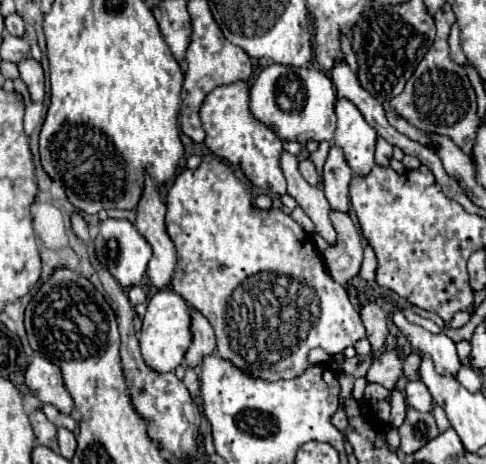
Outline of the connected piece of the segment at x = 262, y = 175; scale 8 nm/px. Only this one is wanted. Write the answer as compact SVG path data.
M230 84L224 88L216 88L208 94L208 100L204 100L204 108L200 110L202 126L206 130L206 146L220 158L224 158L232 166L240 166L248 180L262 188L268 194L286 194L286 178L280 168L280 154L284 152L282 142L278 136L264 128L264 124L256 124L252 120L252 114L248 112L248 84Z

